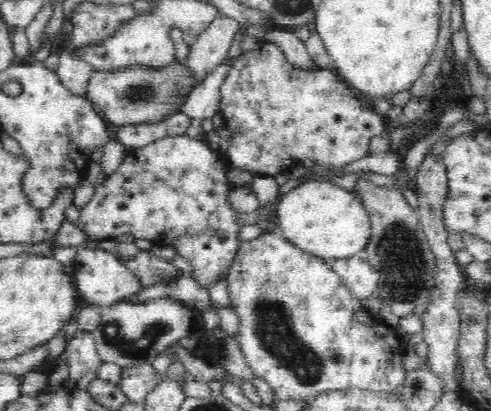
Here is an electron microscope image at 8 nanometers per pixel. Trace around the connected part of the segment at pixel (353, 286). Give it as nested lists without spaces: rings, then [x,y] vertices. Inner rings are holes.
[[[362,255],[330,259],[332,271],[356,299],[370,298],[378,286],[378,272]]]

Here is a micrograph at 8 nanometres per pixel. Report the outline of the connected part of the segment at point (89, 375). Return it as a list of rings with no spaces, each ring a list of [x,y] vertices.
[[[76,330],[74,338],[68,342],[64,354],[56,362],[45,361],[36,371],[42,370],[50,375],[54,372],[54,368],[62,362],[68,364],[71,384],[86,389],[90,382],[98,379],[98,368],[100,368],[103,360],[97,353],[92,331]]]

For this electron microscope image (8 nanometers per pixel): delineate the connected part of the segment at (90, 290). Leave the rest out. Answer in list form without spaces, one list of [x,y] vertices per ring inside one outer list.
[[[80,246],[71,264],[71,269],[76,288],[82,294],[82,298],[88,304],[96,304],[100,308],[126,300],[130,296],[138,296],[138,292],[142,292],[145,289],[141,278],[135,274],[134,270],[123,264],[118,256],[102,248],[84,250]]]

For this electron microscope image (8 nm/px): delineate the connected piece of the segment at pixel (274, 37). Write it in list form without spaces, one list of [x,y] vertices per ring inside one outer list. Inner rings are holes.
[[[272,28],[264,32],[266,42],[275,44],[288,59],[288,62],[301,69],[316,69],[313,60],[307,53],[304,42],[298,39],[293,29]]]

